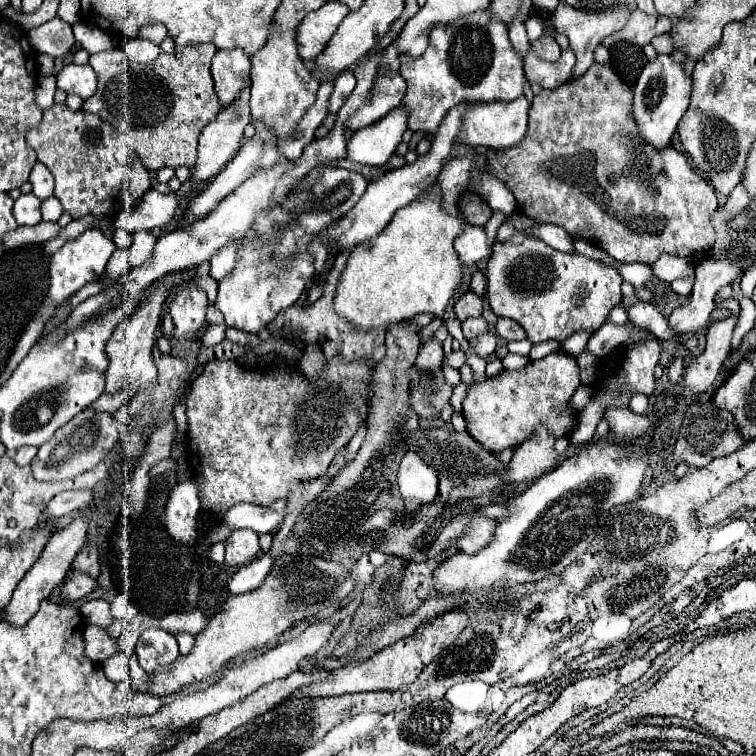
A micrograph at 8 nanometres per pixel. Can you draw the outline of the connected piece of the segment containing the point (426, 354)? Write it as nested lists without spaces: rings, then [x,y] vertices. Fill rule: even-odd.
[[[430,337],[428,341],[424,341],[420,345],[420,353],[418,353],[418,359],[416,359],[416,367],[418,367],[418,373],[434,373],[438,375],[440,367],[442,367],[442,357],[444,357],[444,351],[442,351],[442,343],[436,339],[436,337]]]

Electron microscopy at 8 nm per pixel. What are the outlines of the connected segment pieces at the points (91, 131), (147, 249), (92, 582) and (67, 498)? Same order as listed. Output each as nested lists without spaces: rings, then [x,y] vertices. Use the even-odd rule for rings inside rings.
[[[54,103],[50,109],[44,111],[42,121],[26,133],[26,143],[36,151],[38,161],[44,163],[50,173],[54,175],[54,197],[60,199],[66,213],[74,219],[84,217],[86,213],[94,213],[98,217],[118,215],[122,209],[132,207],[142,195],[150,189],[150,175],[142,167],[142,161],[134,151],[120,141],[118,129],[106,121],[102,121],[94,113],[86,111],[72,111],[66,103]]]
[[[138,231],[134,235],[134,245],[130,247],[130,267],[140,267],[152,253],[156,237],[150,231]]]
[[[74,571],[62,583],[60,597],[62,597],[64,603],[72,603],[72,601],[78,601],[78,599],[86,597],[88,593],[92,593],[94,587],[96,587],[96,579],[92,579],[90,575],[80,575],[80,571]]]
[[[80,489],[80,491],[64,491],[60,495],[56,495],[52,499],[52,503],[48,503],[44,515],[52,515],[52,517],[64,517],[70,515],[74,511],[84,509],[86,505],[90,505],[94,501],[94,491],[88,489]]]

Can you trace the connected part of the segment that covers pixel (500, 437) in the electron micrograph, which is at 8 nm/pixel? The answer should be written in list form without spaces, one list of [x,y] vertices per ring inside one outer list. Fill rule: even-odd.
[[[556,351],[556,355],[552,353],[542,359],[530,361],[526,367],[516,371],[502,371],[500,375],[474,385],[462,401],[468,433],[486,449],[500,453],[506,447],[516,447],[524,443],[540,421],[546,423],[556,437],[572,431],[576,427],[576,415],[568,407],[568,399],[578,389],[580,379],[576,359],[562,353],[564,351]],[[550,407],[554,409],[552,415]]]

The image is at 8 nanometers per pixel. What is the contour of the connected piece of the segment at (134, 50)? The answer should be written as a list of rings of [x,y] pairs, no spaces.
[[[140,37],[128,39],[122,49],[128,53],[132,61],[145,64],[155,61],[160,53],[159,45]]]

